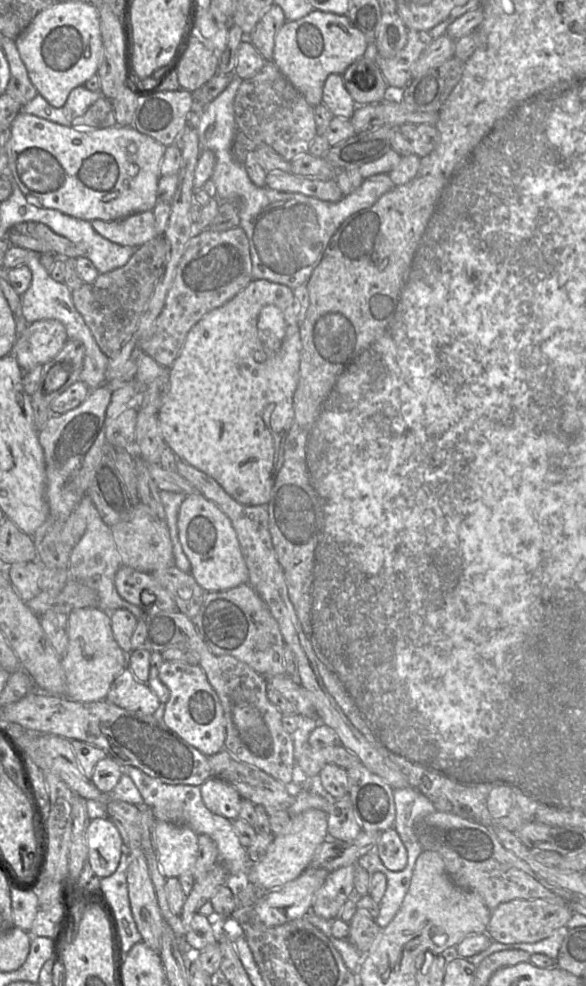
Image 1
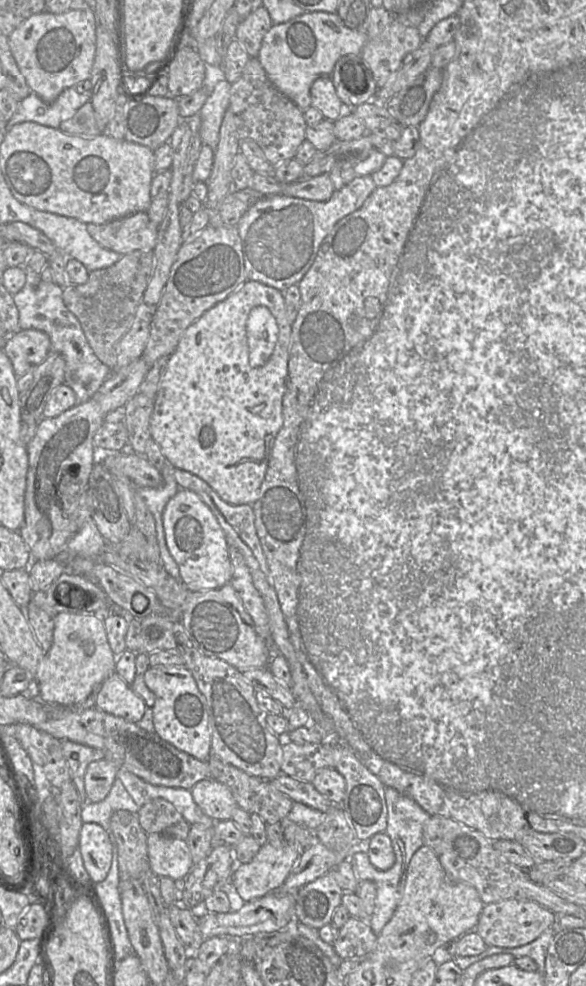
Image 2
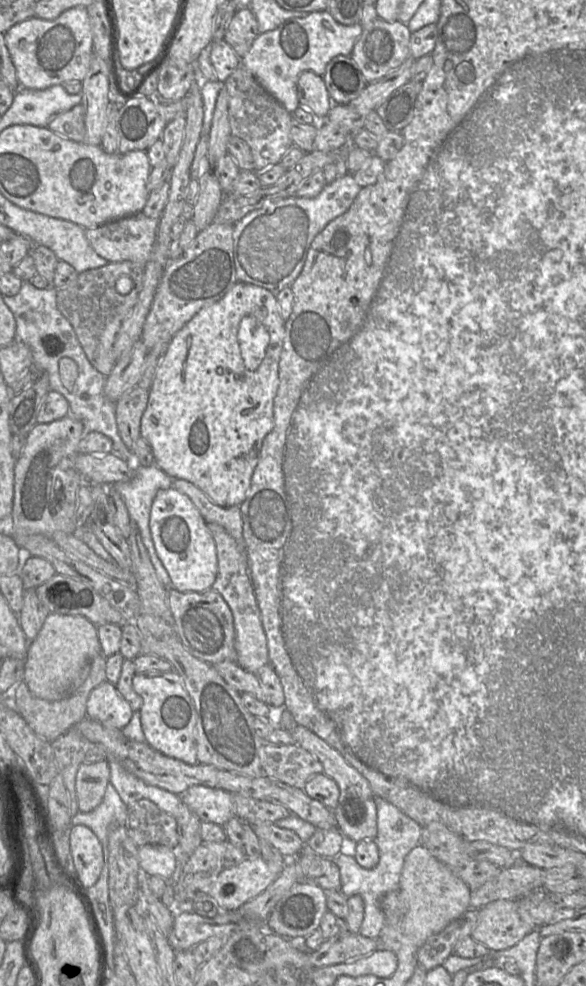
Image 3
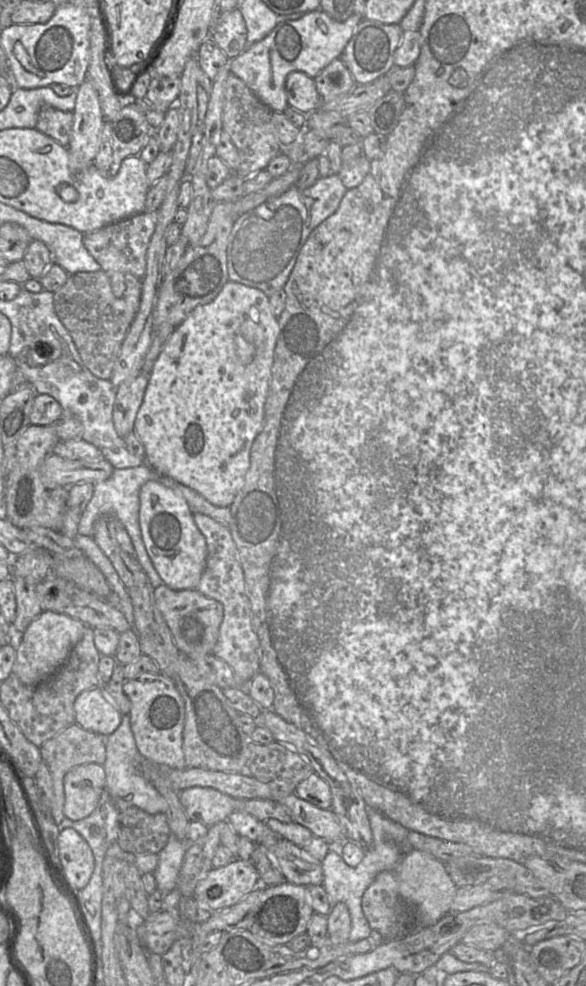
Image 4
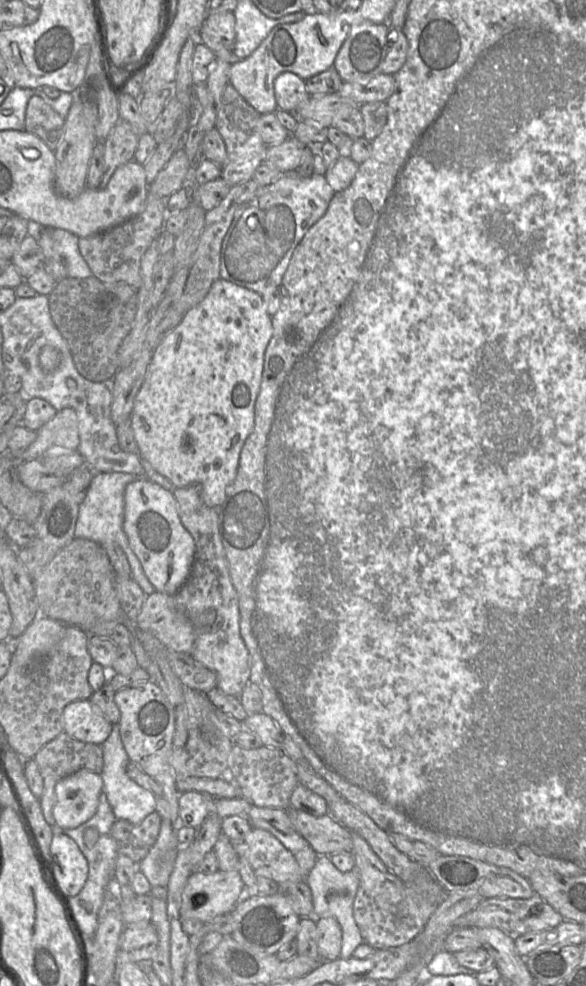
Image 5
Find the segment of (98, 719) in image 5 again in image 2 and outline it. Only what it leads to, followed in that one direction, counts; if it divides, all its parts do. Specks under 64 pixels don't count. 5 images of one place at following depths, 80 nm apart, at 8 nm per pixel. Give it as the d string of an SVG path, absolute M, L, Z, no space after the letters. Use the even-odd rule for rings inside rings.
M115 672L99 686L95 706L130 722L140 720L148 708L130 684Z

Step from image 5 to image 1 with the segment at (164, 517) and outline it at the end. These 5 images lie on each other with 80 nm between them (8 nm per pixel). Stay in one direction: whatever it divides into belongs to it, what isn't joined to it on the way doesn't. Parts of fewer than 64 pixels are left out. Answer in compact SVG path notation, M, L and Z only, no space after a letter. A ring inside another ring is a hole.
M199 493L186 495L177 518L177 540L190 563L189 573L206 592L249 584L249 572L230 519Z

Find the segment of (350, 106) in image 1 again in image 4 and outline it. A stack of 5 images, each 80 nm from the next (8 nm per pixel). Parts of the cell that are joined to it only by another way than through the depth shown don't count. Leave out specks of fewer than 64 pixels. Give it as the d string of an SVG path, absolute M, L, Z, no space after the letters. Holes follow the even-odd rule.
M296 71L290 73L285 83L289 107L301 112L316 112L321 109L323 99L318 93L314 78Z

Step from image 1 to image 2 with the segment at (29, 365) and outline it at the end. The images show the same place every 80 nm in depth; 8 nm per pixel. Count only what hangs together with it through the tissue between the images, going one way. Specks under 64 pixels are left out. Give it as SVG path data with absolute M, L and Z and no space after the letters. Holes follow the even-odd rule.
M19 329L8 336L2 350L9 357L14 373L19 378L31 368L36 369L46 359L51 352L51 341L43 331Z

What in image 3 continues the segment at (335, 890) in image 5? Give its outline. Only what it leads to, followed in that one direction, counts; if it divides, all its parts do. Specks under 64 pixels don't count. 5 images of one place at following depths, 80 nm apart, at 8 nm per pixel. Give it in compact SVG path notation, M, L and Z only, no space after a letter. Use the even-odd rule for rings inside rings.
M375 798L377 808L377 833L374 841L378 847L379 862L371 869L360 866L352 854L338 854L334 860L340 870L339 891L346 897L359 895L364 901L364 918L358 933L376 939L386 923L380 908L381 898L388 892L399 890L404 861L408 853L420 845L422 829L416 821L383 798Z

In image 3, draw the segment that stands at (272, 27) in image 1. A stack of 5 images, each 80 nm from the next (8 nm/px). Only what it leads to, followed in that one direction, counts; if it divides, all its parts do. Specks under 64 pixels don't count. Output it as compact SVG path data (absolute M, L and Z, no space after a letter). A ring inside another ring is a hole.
M249 7L238 9L224 35L226 41L242 58L260 34L257 19Z

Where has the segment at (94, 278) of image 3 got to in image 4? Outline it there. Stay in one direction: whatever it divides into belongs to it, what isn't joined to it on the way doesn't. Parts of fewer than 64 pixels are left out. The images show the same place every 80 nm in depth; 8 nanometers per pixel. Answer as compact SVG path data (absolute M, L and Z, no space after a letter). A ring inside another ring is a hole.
M79 272L69 275L66 283L54 292L55 312L68 330L87 369L97 378L110 380L140 304L142 280L130 273Z

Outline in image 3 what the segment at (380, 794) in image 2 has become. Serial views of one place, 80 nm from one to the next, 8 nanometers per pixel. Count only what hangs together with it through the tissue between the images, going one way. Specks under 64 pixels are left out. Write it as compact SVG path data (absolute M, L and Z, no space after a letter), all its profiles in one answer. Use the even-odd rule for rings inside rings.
M297 725L290 733L294 744L301 746L315 755L323 766L322 772L332 778L338 785L340 792L339 799L332 812L334 812L337 827L342 834L355 842L374 839L377 833L377 808L375 797L368 781L346 760L340 751L312 731Z

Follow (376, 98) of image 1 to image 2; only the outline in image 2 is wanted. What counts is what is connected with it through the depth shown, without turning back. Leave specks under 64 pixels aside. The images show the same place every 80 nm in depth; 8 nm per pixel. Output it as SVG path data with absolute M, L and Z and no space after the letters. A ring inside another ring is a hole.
M346 55L335 64L330 78L346 109L371 101L378 85L360 55Z

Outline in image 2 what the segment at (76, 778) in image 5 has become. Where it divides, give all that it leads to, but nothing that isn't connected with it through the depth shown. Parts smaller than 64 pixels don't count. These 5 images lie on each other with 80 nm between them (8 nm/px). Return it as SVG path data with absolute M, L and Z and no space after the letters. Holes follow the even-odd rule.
M101 759L91 762L85 771L83 787L87 802L100 802L109 793L114 781L118 767L108 761Z

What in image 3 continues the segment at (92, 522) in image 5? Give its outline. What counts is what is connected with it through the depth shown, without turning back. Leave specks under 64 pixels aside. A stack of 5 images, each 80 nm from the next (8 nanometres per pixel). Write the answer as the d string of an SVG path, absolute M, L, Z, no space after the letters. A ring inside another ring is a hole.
M147 442L147 447L149 449L149 465L148 466L140 465L138 469L136 469L135 475L132 479L128 481L120 481L112 485L114 490L122 498L129 513L131 522L135 524L142 538L142 541L145 547L147 548L147 551L149 553L151 562L154 566L159 581L163 586L169 588L171 586L170 578L166 569L164 568L163 564L161 563L160 559L156 554L149 529L149 518L150 518L152 503L157 492L160 490L172 488L173 479L169 475L167 475L162 469L160 469L158 466L155 465L153 451L148 442Z

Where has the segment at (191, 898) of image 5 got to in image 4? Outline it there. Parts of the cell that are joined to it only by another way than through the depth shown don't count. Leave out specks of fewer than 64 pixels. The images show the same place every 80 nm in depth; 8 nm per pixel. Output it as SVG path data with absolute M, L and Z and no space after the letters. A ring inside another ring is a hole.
M235 859L226 867L211 870L196 886L192 896L212 912L232 907L260 887L254 864Z

